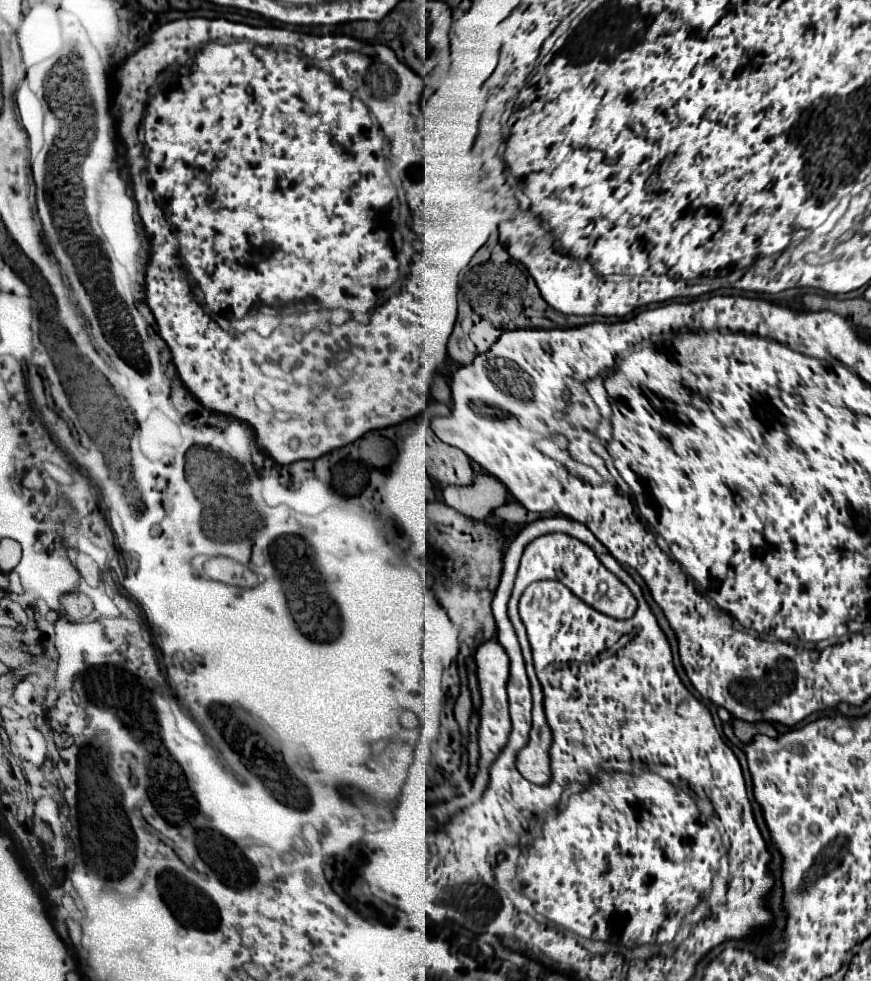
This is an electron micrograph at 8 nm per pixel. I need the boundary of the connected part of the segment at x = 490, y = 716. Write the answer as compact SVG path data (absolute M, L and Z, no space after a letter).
M489 639L489 641L479 645L479 649L475 653L475 661L477 661L477 677L479 677L479 687L481 687L481 695L483 695L483 705L479 707L479 717L481 717L479 749L481 749L481 757L479 757L479 771L477 771L475 779L473 779L473 787L487 787L489 767L497 759L501 749L505 747L505 743L509 739L509 733L511 733L509 701L507 701L509 657L507 657L505 649L499 645L497 639Z

